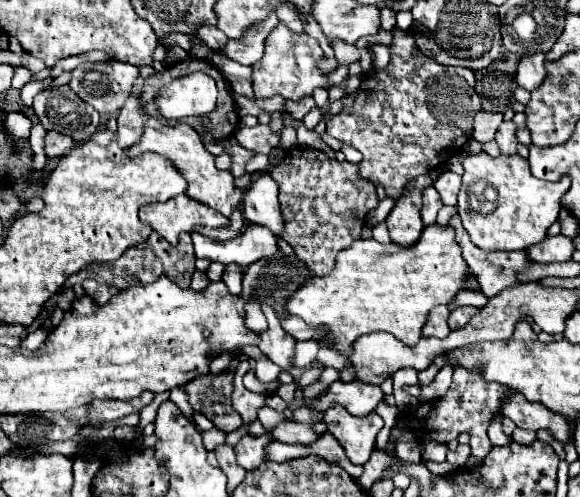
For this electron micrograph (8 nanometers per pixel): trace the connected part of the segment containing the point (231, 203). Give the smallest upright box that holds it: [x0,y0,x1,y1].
[127,118,245,216]

